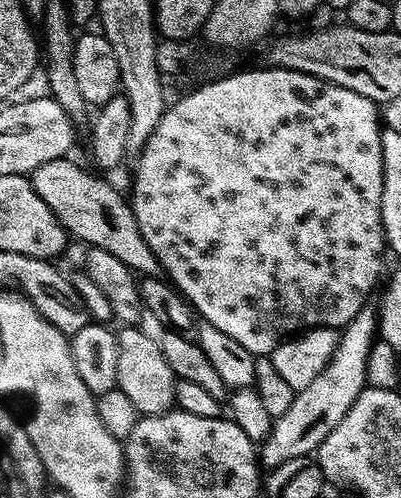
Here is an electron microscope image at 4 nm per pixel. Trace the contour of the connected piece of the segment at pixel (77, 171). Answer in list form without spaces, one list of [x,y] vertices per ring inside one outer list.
[[[68,156],[59,159],[51,159],[51,163],[43,163],[43,167],[35,167],[35,171],[28,174],[29,182],[35,187],[39,199],[43,199],[43,203],[47,203],[47,207],[51,207],[51,211],[61,221],[61,225],[65,228],[66,234],[70,238],[78,237],[81,241],[86,241],[86,246],[94,249],[102,249],[103,251],[111,251],[111,255],[116,255],[123,263],[127,263],[127,267],[132,269],[134,274],[144,275],[147,277],[161,277],[163,270],[159,259],[155,259],[155,251],[151,251],[151,247],[147,247],[147,239],[143,239],[143,235],[139,231],[139,223],[133,214],[132,204],[112,185],[109,181],[104,181],[96,172],[88,173],[81,165],[69,161]]]

